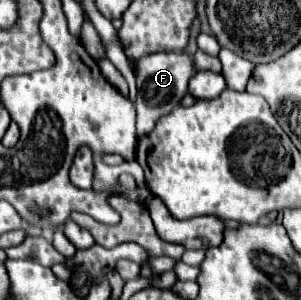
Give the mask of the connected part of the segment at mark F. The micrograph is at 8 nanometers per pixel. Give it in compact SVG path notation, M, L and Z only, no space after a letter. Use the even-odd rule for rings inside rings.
M157 52L151 56L143 56L137 66L135 66L135 78L137 78L137 134L139 136L147 136L157 120L169 112L173 112L173 108L179 106L179 102L183 100L183 96L187 94L187 86L191 76L197 72L197 68L193 68L193 58L187 56L185 52Z

